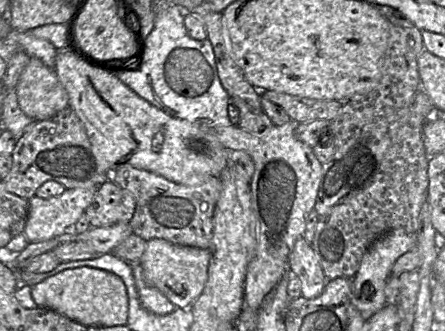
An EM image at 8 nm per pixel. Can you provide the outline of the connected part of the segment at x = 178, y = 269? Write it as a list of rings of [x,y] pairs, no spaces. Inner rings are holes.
[[[154,238],[146,241],[140,265],[149,285],[158,289],[176,307],[189,309],[204,289],[210,259],[210,249],[180,246],[164,239]]]

